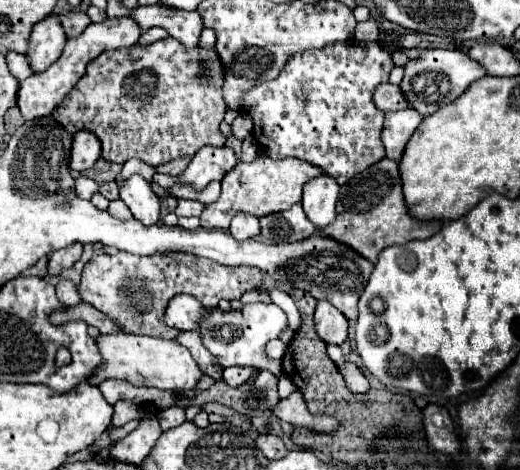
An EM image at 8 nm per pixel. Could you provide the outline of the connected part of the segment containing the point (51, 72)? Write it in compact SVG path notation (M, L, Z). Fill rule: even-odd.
M119 17L119 19L105 19L101 23L91 23L83 35L77 39L69 39L61 57L41 73L33 73L19 85L17 93L17 105L21 109L21 115L25 119L37 119L49 115L61 101L63 97L73 89L73 85L85 75L85 67L89 61L99 57L107 49L121 49L121 47L131 47L139 41L139 25L131 17Z

